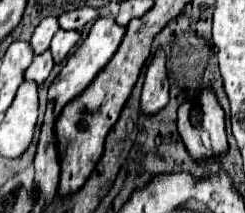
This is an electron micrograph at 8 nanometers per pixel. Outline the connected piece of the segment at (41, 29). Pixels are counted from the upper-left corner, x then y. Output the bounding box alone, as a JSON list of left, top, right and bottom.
[30,16,60,54]

